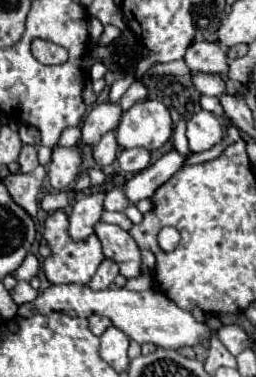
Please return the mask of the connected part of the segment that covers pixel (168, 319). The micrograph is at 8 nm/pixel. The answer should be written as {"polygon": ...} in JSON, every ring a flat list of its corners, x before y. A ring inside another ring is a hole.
{"polygon":[[59,284,59,286,49,286,43,290,35,302,21,306,19,316,31,316,35,312,49,314,49,312,65,312,71,316,81,316,89,318,91,312,99,316,107,316,113,320,115,328,125,332,129,338,133,338,137,344,157,344,163,348,185,348,185,346,199,346,205,340,211,340,213,330,205,324,193,318,191,312,181,310,173,300,169,300,163,292,157,288,145,290,145,292,129,292,125,288,109,288,109,290,99,290,93,292,89,286,77,286,77,284]]}

